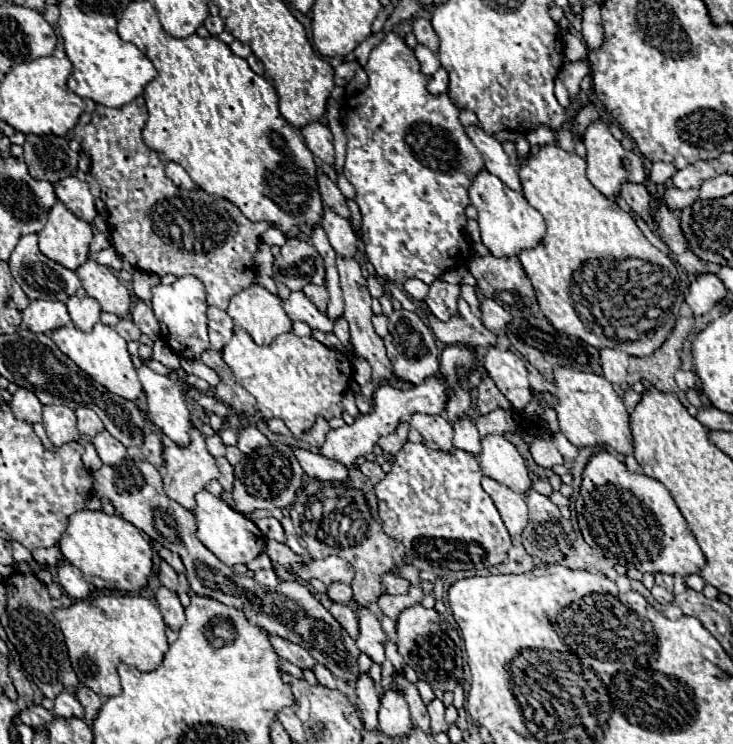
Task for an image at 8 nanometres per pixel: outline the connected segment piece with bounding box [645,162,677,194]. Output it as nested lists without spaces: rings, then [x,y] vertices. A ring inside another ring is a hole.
[[[665,162],[653,164],[653,166],[651,166],[651,174],[649,174],[649,178],[645,180],[647,190],[653,194],[653,192],[657,190],[657,186],[659,186],[659,184],[665,184],[675,172],[677,172],[677,168],[675,168],[673,164],[665,164]]]

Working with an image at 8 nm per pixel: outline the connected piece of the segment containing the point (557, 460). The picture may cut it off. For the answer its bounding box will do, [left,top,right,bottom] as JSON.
[531,438,563,468]

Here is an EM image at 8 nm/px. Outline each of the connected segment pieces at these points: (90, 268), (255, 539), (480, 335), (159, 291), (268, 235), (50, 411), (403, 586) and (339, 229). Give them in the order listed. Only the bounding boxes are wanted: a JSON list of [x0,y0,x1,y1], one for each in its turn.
[[75,260,131,318],[193,490,265,566],[431,298,497,348],[153,276,210,358],[262,227,287,246],[43,406,81,446],[383,574,411,596],[321,206,357,258]]

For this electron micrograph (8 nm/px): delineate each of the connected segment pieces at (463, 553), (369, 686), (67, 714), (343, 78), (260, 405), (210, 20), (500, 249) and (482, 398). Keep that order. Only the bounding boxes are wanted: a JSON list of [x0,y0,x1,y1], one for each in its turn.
[[375,442,511,570],[355,672,379,728],[53,692,83,718],[335,62,359,86],[223,328,353,438],[204,16,225,36],[469,170,545,256],[477,378,511,414]]

